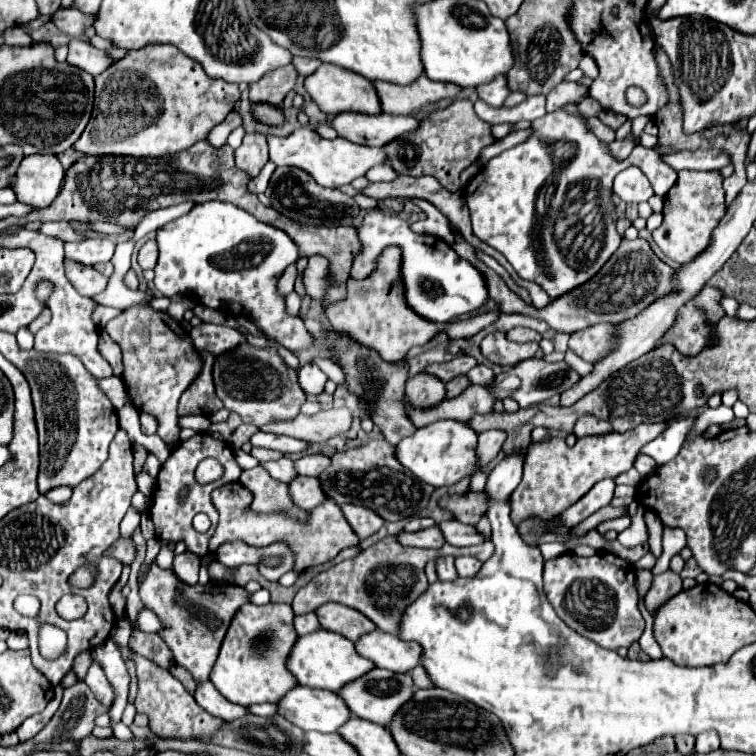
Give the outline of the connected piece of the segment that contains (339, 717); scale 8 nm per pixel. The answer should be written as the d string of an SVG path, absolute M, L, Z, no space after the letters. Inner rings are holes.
M301 684L277 702L277 714L305 732L315 730L323 734L337 732L337 728L351 718L349 708L345 708L339 696Z

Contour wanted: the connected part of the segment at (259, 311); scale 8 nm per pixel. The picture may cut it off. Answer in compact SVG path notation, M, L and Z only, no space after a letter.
M205 202L197 204L189 214L161 226L157 230L155 240L159 248L159 260L155 266L153 282L163 296L171 298L183 294L197 304L213 306L215 310L223 310L231 316L243 316L251 320L265 334L267 340L275 340L277 344L281 344L291 352L303 350L313 342L309 332L303 328L303 320L299 316L287 314L285 298L277 296L277 282L283 270L299 258L297 246L293 244L293 240L289 240L289 236L285 236L285 232L265 222L259 222L255 216L233 204Z

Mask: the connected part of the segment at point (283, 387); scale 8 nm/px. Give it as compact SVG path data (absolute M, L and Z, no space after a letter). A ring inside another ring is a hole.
M247 342L215 358L213 382L219 400L229 412L237 412L245 424L269 424L271 420L289 420L305 404L305 392L297 384L297 372L285 364L275 346L257 348Z

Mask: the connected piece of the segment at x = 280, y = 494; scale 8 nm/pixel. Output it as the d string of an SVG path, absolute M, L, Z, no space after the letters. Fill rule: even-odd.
M261 466L245 470L241 474L241 484L247 484L247 488L253 492L253 510L257 512L281 511L285 516L305 522L309 518L308 511L297 508L293 500L287 496L287 484L273 480Z

